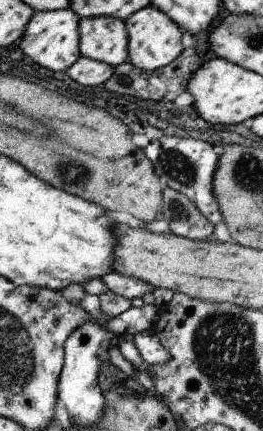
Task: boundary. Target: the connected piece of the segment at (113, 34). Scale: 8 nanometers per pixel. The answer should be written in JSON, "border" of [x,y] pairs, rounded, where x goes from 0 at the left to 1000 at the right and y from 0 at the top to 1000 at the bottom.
{"border":[[[433,39],[308,44],[308,130],[418,153],[490,135],[490,72],[475,49]]]}

